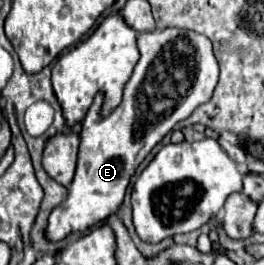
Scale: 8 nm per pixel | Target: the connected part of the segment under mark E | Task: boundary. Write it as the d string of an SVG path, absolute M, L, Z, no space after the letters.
M164 29L164 31L140 33L138 49L140 49L140 59L138 59L130 79L124 85L122 103L108 117L100 119L102 97L96 97L90 111L86 113L86 117L82 121L76 175L68 187L68 197L58 207L54 207L48 217L48 225L44 229L44 237L48 241L62 241L66 235L80 231L80 229L90 229L98 223L104 223L110 215L118 213L122 207L122 201L124 201L126 187L128 187L130 177L134 175L136 167L154 149L154 145L158 141L162 141L162 137L174 129L176 123L190 117L194 113L194 109L200 107L202 103L208 103L216 89L220 67L218 67L218 61L214 57L212 43L208 41L208 37L194 33L194 31L186 31L186 29Z

